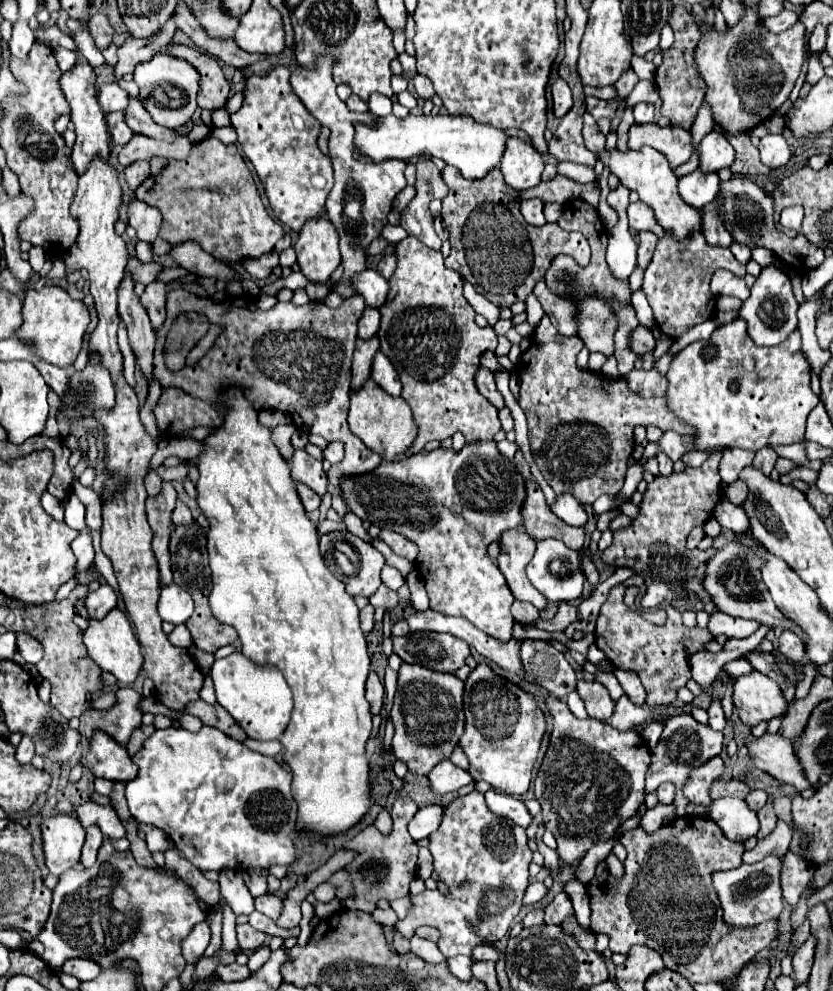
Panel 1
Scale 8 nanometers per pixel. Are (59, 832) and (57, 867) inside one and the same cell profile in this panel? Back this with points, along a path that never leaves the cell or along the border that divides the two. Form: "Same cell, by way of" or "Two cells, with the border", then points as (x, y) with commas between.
Same cell, by way of (64, 849)

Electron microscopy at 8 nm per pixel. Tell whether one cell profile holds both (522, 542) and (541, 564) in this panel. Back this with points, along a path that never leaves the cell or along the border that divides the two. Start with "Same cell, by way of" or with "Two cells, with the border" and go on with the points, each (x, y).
Two cells, with the border (536, 542), (536, 550), (533, 559), (526, 567), (526, 573), (531, 584), (550, 602)

